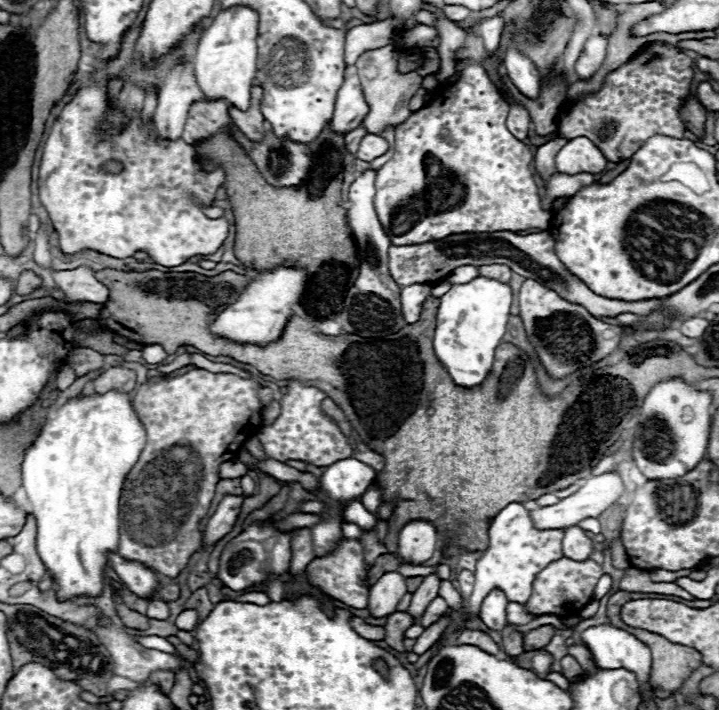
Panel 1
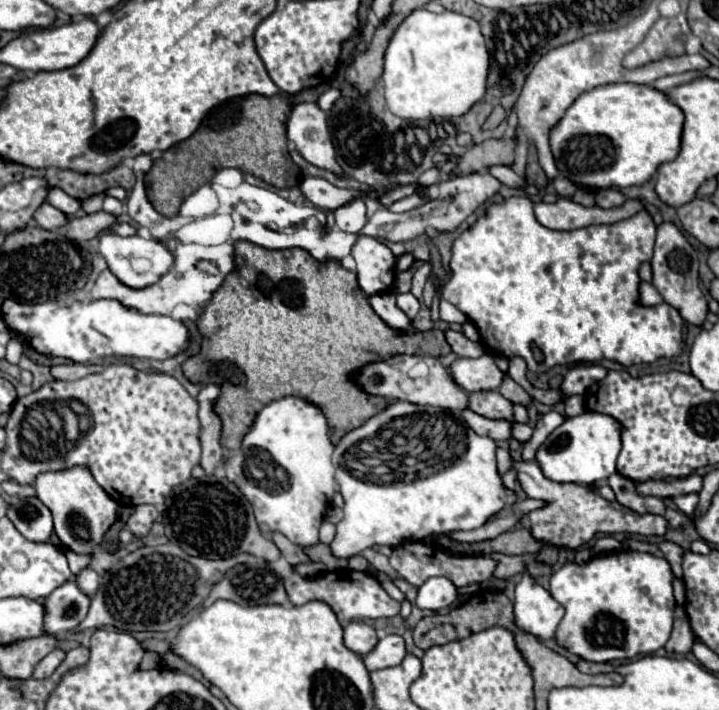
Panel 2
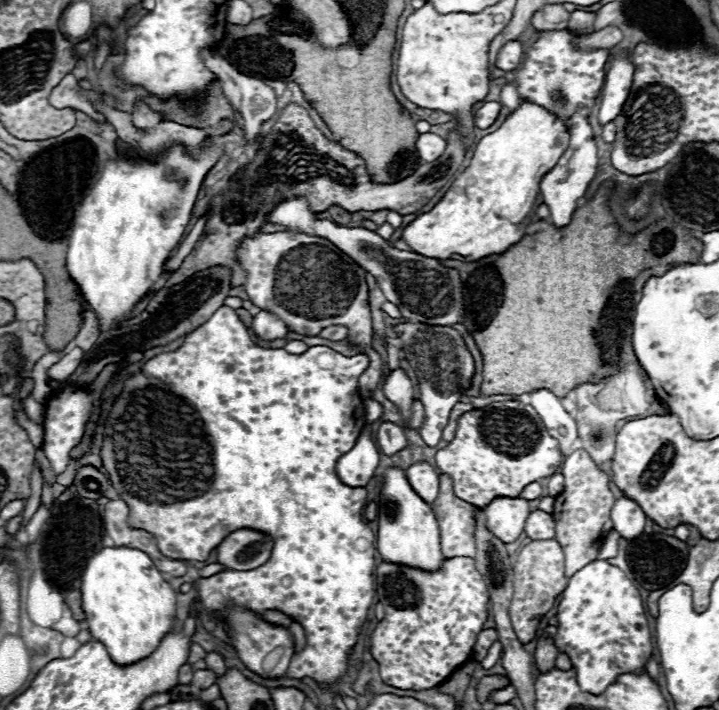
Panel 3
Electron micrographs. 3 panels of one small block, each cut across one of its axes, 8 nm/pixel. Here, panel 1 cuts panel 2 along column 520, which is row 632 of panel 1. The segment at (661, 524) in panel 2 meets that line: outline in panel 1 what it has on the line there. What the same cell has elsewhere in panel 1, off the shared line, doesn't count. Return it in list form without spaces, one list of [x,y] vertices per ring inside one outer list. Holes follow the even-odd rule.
[[[472,628],[472,630],[462,630],[456,638],[456,642],[466,642],[466,644],[472,644],[472,646],[478,646],[482,650],[486,650],[488,654],[494,654],[498,656],[498,644],[482,630],[478,628]]]

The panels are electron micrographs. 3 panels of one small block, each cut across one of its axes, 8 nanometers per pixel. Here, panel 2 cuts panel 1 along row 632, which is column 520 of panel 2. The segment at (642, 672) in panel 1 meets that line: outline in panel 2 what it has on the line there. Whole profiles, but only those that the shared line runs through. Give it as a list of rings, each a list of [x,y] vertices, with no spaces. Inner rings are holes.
[[[528,574],[516,586],[514,598],[514,622],[526,634],[536,636],[538,640],[554,638],[560,618],[564,616],[564,608],[536,584]]]

